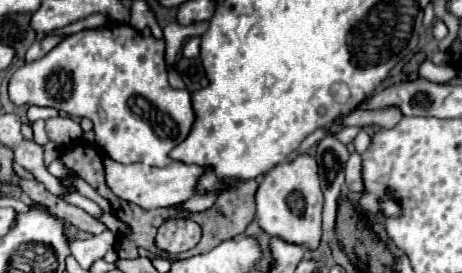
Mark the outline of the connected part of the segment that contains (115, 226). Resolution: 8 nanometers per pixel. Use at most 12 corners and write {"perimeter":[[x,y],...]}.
{"perimeter":[[112,213],[98,217],[112,233],[126,233],[126,225],[118,221]]}

